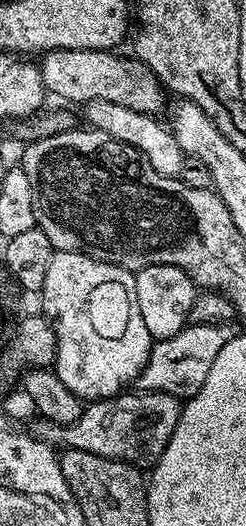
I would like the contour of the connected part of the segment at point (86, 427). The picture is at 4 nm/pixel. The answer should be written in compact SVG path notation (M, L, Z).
M123 392L114 398L87 402L78 420L68 426L44 425L41 431L43 441L55 448L93 452L97 456L115 458L130 466L154 466L161 452L165 452L169 436L173 436L173 428L177 428L181 402L171 394L131 393Z

